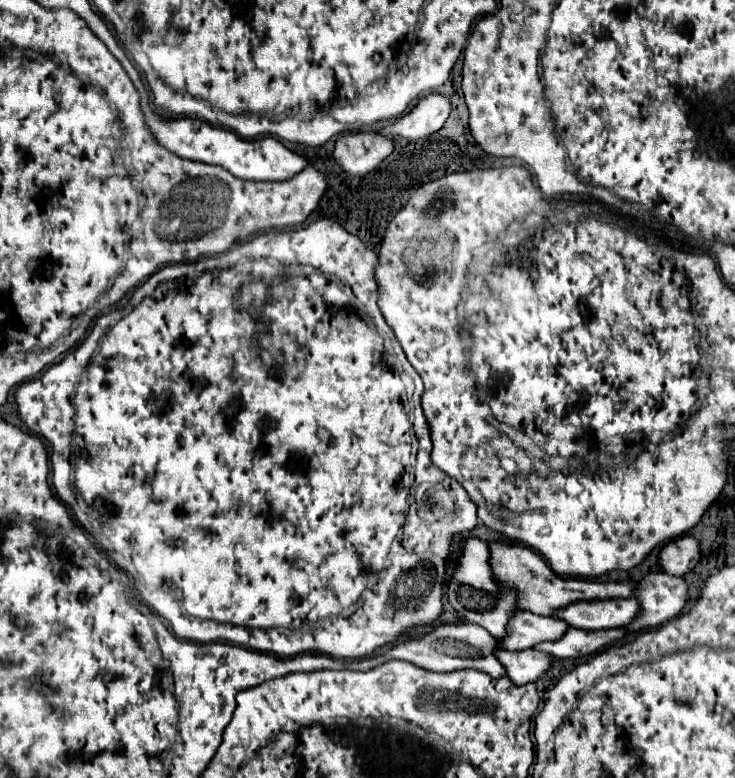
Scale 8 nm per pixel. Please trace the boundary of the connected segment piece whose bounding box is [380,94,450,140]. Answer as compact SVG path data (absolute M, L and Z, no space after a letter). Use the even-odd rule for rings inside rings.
M440 94L422 98L410 114L396 120L392 126L380 130L382 136L402 136L408 140L422 140L438 132L450 114L450 100Z

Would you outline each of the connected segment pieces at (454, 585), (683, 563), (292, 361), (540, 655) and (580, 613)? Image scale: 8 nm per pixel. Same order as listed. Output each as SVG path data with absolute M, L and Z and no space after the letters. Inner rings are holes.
M474 536L466 538L462 544L462 552L456 558L454 566L456 566L456 570L448 578L448 588L446 588L448 602L466 622L486 628L496 640L500 640L508 626L508 618L516 610L516 592L496 586L496 580L490 576L492 568L488 566L486 542L482 542L480 538L474 538Z
M682 536L674 542L668 542L658 552L658 566L662 572L672 576L684 576L700 560L700 542L694 536Z
M320 218L316 222L310 222L308 226L258 234L250 242L234 246L232 250L228 250L228 254L212 256L192 264L180 264L176 266L174 272L176 276L166 276L172 274L172 268L162 268L156 274L152 274L148 280L156 282L156 290L148 298L144 298L130 314L126 314L124 318L119 311L100 315L92 328L94 332L88 333L76 350L66 354L62 362L50 366L40 378L30 380L28 384L22 384L16 390L16 404L20 418L34 434L42 434L50 442L52 486L57 497L72 508L80 526L94 537L102 548L108 545L108 542L111 546L112 542L112 546L116 546L116 550L120 550L124 558L130 558L132 566L144 580L144 584L140 584L137 588L139 594L159 616L170 622L178 638L202 644L230 642L256 652L276 654L280 658L290 658L310 652L310 654L326 654L332 658L358 660L372 656L376 648L396 640L400 634L408 632L414 626L420 624L430 626L442 614L442 584L448 572L446 558L450 556L450 542L454 534L468 532L476 526L478 522L476 504L468 498L466 490L456 480L452 480L452 494L448 494L448 502L452 502L452 506L448 508L450 512L446 516L446 474L432 464L430 427L424 414L420 415L422 380L402 378L404 374L414 376L416 372L404 360L404 352L376 304L378 302L378 284L374 278L376 262L378 262L376 252L368 250L358 236L352 236L338 222L330 218ZM106 328L108 334L104 334L100 350L94 352L94 348L100 344L100 334L102 334L100 330ZM410 424L412 424L412 466L416 460L416 466L412 468L412 478L408 462ZM70 461L74 466L74 487ZM412 500L416 500L418 512L422 512L424 520L436 520L436 522L424 522L418 516L414 508L416 504ZM402 510L404 510L404 526L398 518ZM95 520L100 522L100 530L104 532L106 538L100 539L99 535L95 535L100 531L96 530ZM398 536L402 548L394 552L392 544Z
M498 648L496 658L506 670L506 676L516 684L536 682L548 668L550 668L550 656L538 650L520 650L520 652L508 652Z
M604 598L604 600L582 600L558 608L554 618L564 620L570 628L580 630L608 630L620 628L636 616L636 598Z

